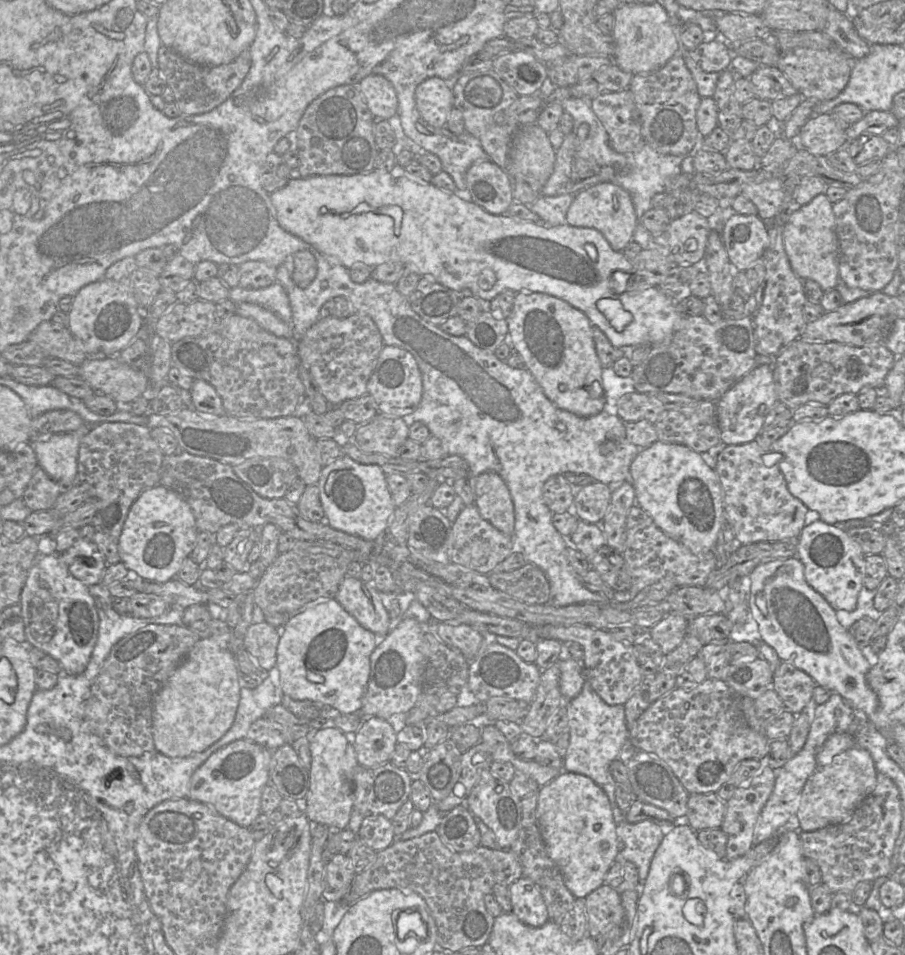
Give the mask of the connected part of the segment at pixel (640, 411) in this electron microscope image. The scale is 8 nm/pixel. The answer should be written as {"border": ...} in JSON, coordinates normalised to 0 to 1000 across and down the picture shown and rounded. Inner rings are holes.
{"border":[[[698,410],[687,414],[682,420],[682,435],[692,442],[714,439],[723,444],[735,430],[724,414]]]}

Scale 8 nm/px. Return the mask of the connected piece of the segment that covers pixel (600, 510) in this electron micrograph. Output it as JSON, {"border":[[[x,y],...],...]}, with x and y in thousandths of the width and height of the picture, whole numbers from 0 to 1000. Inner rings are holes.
{"border":[[[661,504],[636,512],[632,535],[642,546],[663,549],[673,533],[675,515],[675,510]]]}

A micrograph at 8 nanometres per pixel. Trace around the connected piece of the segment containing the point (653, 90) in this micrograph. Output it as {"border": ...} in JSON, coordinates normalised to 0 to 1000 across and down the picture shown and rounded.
{"border":[[[747,57],[720,76],[699,79],[694,93],[708,121],[708,140],[714,151],[730,161],[756,164],[775,153],[775,141],[769,130],[775,102],[752,58]]]}

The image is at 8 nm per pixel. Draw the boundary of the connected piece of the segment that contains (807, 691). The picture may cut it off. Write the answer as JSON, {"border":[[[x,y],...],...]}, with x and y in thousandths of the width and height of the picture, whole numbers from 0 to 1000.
{"border":[[[863,693],[855,703],[853,720],[874,747],[887,745],[898,732],[902,717],[896,708],[870,693]]]}

